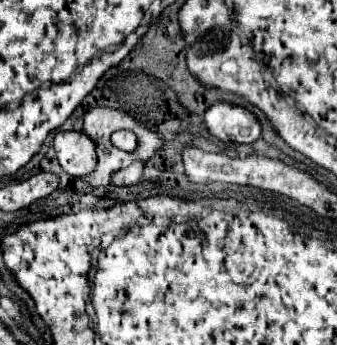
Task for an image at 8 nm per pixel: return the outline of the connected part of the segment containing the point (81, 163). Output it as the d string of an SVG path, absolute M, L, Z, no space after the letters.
M59 132L53 146L59 164L67 174L79 178L97 168L95 146L83 132Z

